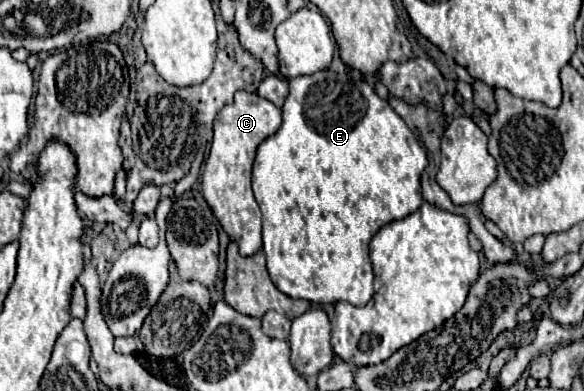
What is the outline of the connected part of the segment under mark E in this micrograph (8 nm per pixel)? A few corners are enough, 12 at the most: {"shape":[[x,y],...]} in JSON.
{"shape":[[289,79],[253,163],[293,299],[373,297],[427,157],[363,79]]}

